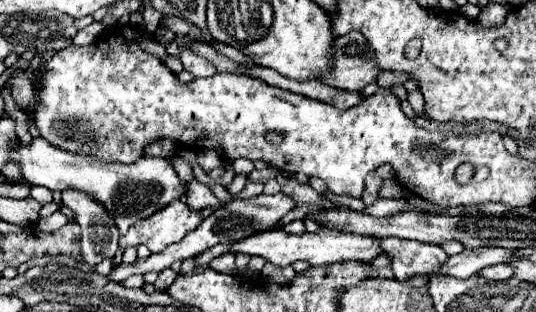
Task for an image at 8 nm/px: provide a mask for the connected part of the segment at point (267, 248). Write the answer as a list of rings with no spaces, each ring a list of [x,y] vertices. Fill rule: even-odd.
[[[268,229],[262,233],[256,233],[252,237],[246,237],[234,245],[230,245],[230,253],[246,253],[246,255],[258,255],[264,257],[266,261],[274,263],[276,267],[286,267],[292,265],[294,261],[302,259],[308,261],[310,265],[330,265],[330,263],[340,263],[340,261],[364,261],[370,263],[378,253],[380,245],[374,237],[362,237],[362,235],[352,235],[352,233],[342,233],[336,229],[318,229],[316,233],[304,233],[304,235],[290,235],[284,229]]]

